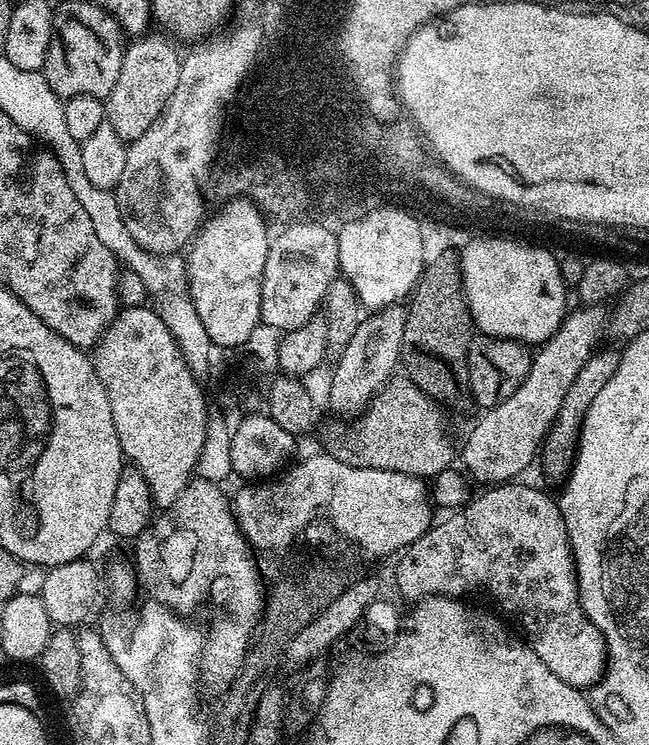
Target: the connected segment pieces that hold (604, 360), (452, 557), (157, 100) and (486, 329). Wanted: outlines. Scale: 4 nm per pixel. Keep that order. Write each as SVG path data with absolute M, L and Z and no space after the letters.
M601 347L579 370L577 377L570 383L566 396L562 398L561 408L557 412L556 420L551 424L543 445L538 453L538 464L544 467L548 476L567 477L572 471L572 464L576 460L576 445L580 442L580 427L584 424L586 410L590 410L590 402L601 392L602 386L614 378L614 370L618 370L620 352L617 349Z
M521 482L497 483L495 486L488 486L483 489L481 496L473 495L463 508L455 509L444 521L433 523L422 538L418 538L409 548L403 549L399 553L400 561L396 564L396 588L408 599L408 602L415 602L424 599L425 596L451 596L453 598L467 597L467 592L485 592L488 596L493 596L500 603L499 611L505 617L513 616L518 623L524 627L523 635L527 643L532 645L534 654L562 678L570 686L581 690L591 689L592 685L598 683L604 676L604 670L608 666L608 648L604 644L604 636L592 622L588 620L588 615L582 610L580 605L580 587L576 581L576 560L572 557L572 547L570 538L566 534L566 522L560 513L560 505L555 499L552 500L540 488L531 488L528 484Z
M144 34L131 41L124 49L122 58L122 70L118 74L118 82L114 82L114 90L106 97L106 122L126 142L131 142L142 138L150 126L164 113L166 102L170 102L170 94L174 94L174 86L178 86L178 74L182 63L182 52L179 52L173 41L167 35L152 36L153 34Z
M491 244L490 246L474 246L465 251L464 254L464 271L468 275L466 280L466 303L468 304L468 313L472 316L472 323L483 335L497 336L498 338L506 338L507 340L517 340L520 344L529 346L541 346L559 330L560 324L566 315L566 307L568 296L566 285L562 274L556 264L552 264L552 260L548 260L548 256L544 256L544 252L532 252L532 248L516 248L516 244Z

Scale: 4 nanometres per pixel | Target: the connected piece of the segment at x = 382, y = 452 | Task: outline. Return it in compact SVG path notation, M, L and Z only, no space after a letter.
M396 374L337 438L334 455L351 468L394 470L423 480L431 479L454 464L452 436L448 433L444 412L408 376Z

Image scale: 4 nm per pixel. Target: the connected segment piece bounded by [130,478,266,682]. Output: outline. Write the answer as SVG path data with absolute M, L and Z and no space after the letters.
M196 478L189 482L181 490L177 500L161 511L141 536L135 537L130 557L139 587L143 591L145 588L151 599L166 605L174 612L189 614L188 612L194 611L199 604L206 603L211 592L220 599L220 604L224 607L224 617L214 621L212 629L206 632L206 643L202 653L203 671L207 675L209 672L212 675L211 679L216 682L240 671L244 656L257 633L266 603L266 585L260 581L260 568L256 565L254 549L242 534L232 514L229 497L224 497L224 492L220 488L223 487L219 483L210 480Z

